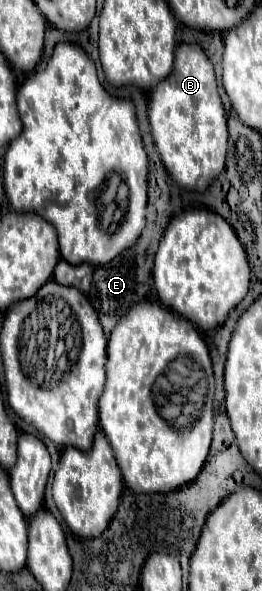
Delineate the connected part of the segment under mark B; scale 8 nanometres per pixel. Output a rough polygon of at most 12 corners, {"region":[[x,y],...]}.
{"region":[[179,45],[149,99],[161,161],[203,191],[225,169],[213,65]]}

